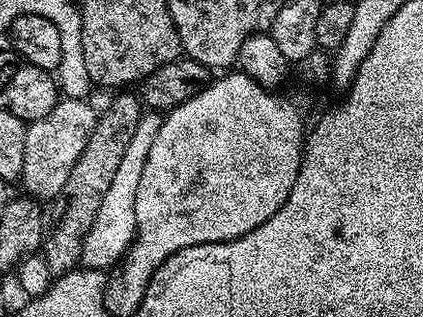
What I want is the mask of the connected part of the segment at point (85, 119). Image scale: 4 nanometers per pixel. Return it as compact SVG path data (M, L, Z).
M60 99L57 105L45 118L31 122L26 128L26 155L22 163L19 184L24 185L23 192L33 199L40 197L59 198L63 191L63 185L70 177L71 168L78 162L83 149L90 139L91 131L95 127L98 116L97 110L88 106L89 102L84 99Z

